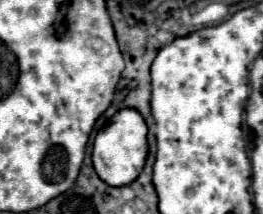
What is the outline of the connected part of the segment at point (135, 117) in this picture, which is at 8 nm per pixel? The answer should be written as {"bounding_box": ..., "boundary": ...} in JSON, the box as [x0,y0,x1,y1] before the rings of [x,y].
{"bounding_box":[91,108,147,186],"boundary":[[[125,108],[115,112],[111,124],[95,136],[91,158],[95,172],[103,182],[107,182],[109,186],[127,186],[139,176],[145,164],[145,156],[147,156],[147,124],[137,110]]]}

